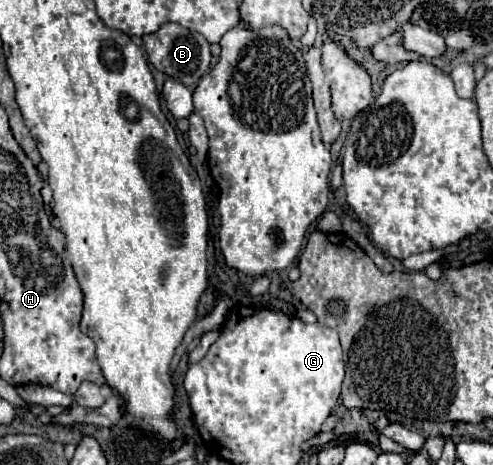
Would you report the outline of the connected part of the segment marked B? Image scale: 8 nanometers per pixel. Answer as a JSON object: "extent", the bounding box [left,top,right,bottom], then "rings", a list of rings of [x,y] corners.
{"extent":[142,23,210,89],"rings":[[[164,23],[158,31],[142,35],[142,41],[150,63],[168,77],[184,83],[188,89],[194,89],[200,77],[210,71],[210,43],[200,33],[190,31],[178,23]]]}

